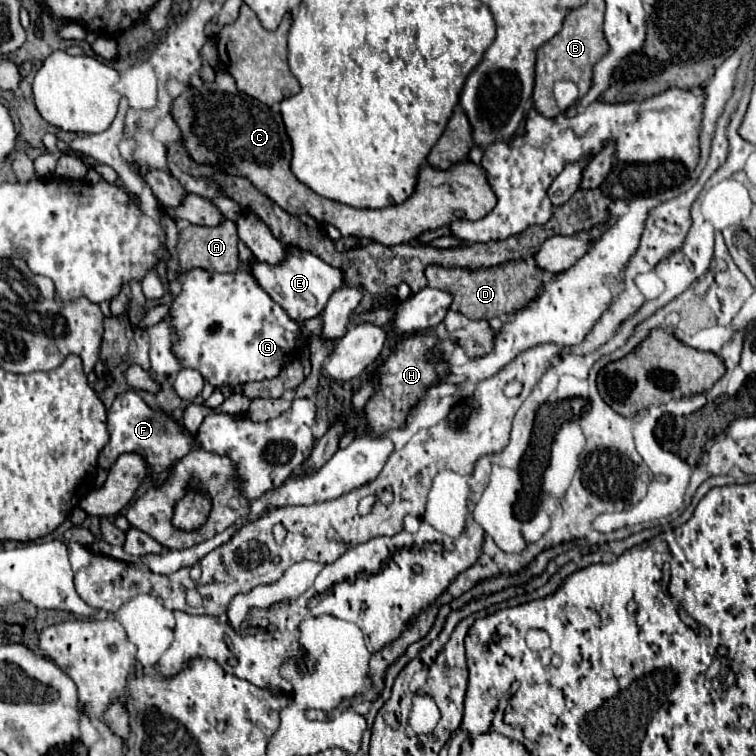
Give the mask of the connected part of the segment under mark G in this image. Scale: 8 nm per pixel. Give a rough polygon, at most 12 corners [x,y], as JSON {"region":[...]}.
{"region":[[188,271],[182,367],[272,379],[300,325],[248,271]]}

